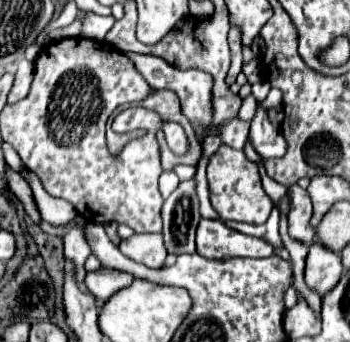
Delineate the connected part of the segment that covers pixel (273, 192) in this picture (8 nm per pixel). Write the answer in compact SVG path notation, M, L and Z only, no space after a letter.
M258 163L258 171L260 171L260 177L264 190L274 201L276 206L278 201L285 195L287 188L284 185L274 181L272 178L268 177L265 168L262 167L262 163Z

